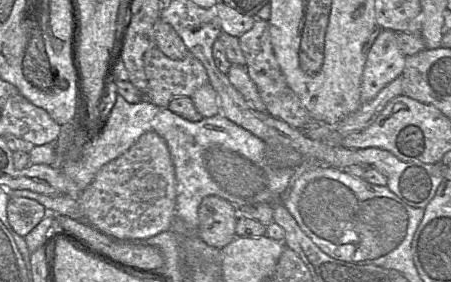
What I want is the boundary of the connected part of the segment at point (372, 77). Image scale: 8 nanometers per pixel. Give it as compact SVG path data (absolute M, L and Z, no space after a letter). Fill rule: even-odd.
M382 30L373 42L362 73L361 102L368 102L389 83L402 75L406 56L401 52L397 33Z

